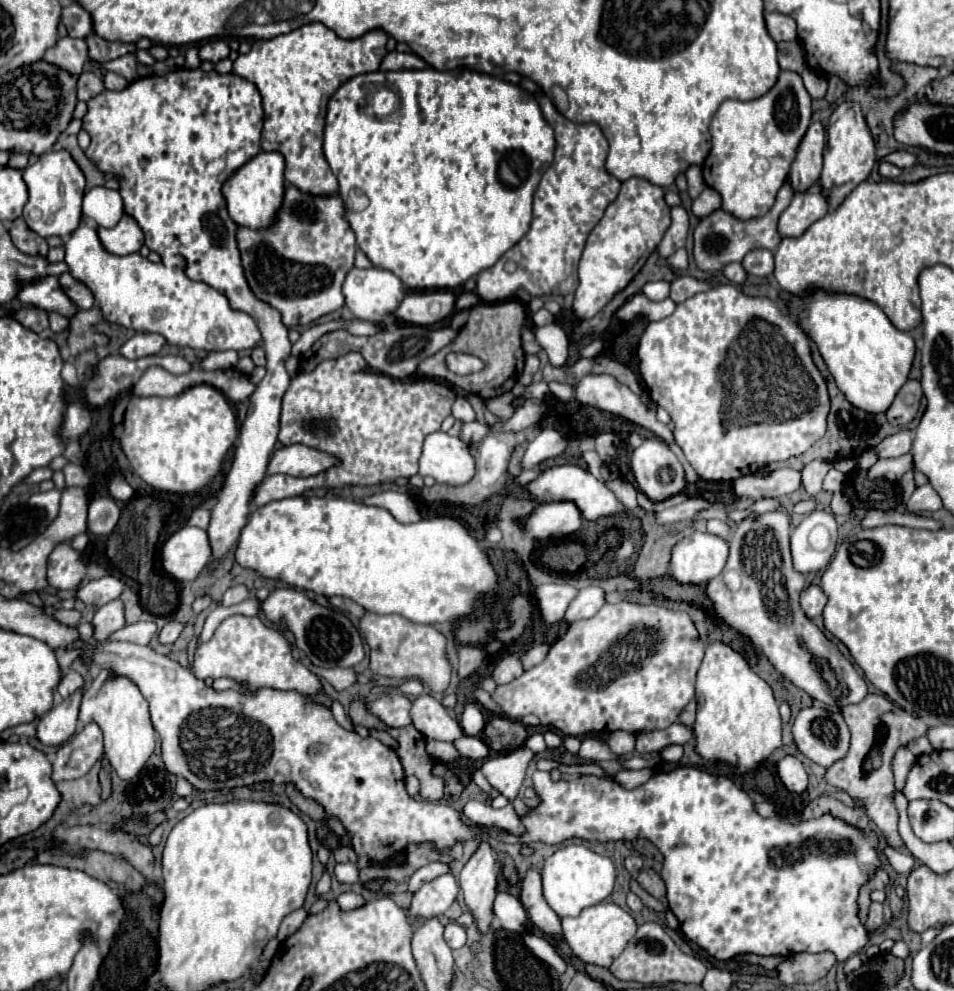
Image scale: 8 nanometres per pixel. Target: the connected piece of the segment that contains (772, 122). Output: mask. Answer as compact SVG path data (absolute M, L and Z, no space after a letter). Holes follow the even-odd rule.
M781 71L777 83L759 99L733 101L719 105L711 121L711 151L703 163L703 177L709 187L721 193L723 209L737 219L765 215L775 203L779 187L789 175L795 149L811 123L811 97L803 79L795 71ZM755 163L767 163L763 173L755 171Z

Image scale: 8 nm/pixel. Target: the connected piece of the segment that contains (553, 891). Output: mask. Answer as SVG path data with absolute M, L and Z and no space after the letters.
M565 845L557 849L543 865L543 897L559 917L575 917L585 907L607 899L615 885L615 867L609 857L597 855L583 845Z

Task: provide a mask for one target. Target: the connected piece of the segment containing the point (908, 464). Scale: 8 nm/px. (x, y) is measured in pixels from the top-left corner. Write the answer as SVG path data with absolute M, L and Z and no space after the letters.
M903 455L897 459L879 459L871 469L869 469L869 479L879 479L885 477L889 481L899 481L909 469L913 467L911 455Z

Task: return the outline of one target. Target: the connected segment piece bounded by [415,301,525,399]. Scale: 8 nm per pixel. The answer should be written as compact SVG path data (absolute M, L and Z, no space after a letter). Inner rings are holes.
M505 301L505 303L493 303L493 305L479 303L479 305L471 307L471 317L469 317L467 325L459 331L457 339L451 345L447 345L445 349L441 349L439 353L435 353L433 357L427 357L425 361L421 361L415 375L447 381L447 383L451 383L467 393L475 393L475 395L483 397L483 399L503 395L503 393L513 389L517 377L523 371L525 353L521 349L521 335L519 335L523 323L525 323L525 307L517 301ZM485 309L493 309L493 311L485 311ZM451 351L475 355L475 357L483 359L487 365L483 371L473 373L473 375L455 375L445 365L445 355Z

